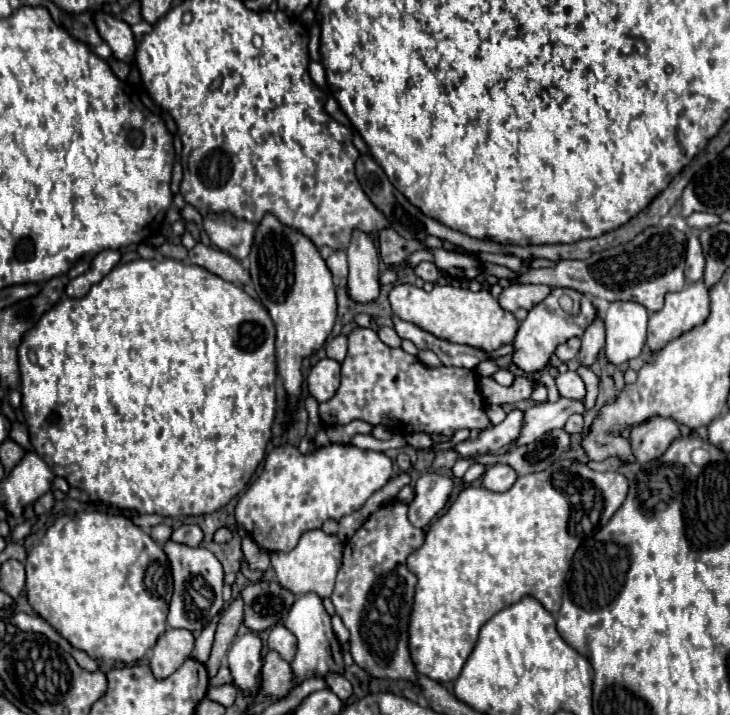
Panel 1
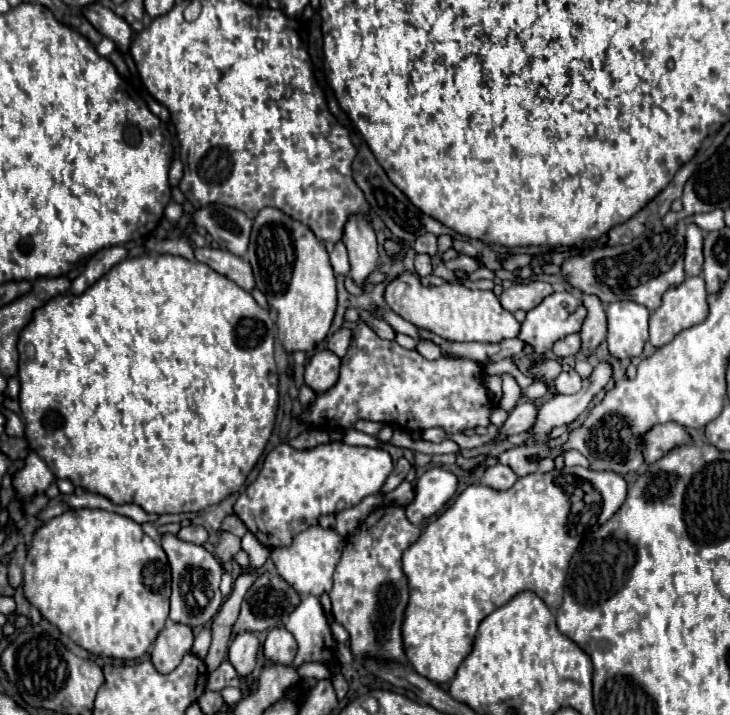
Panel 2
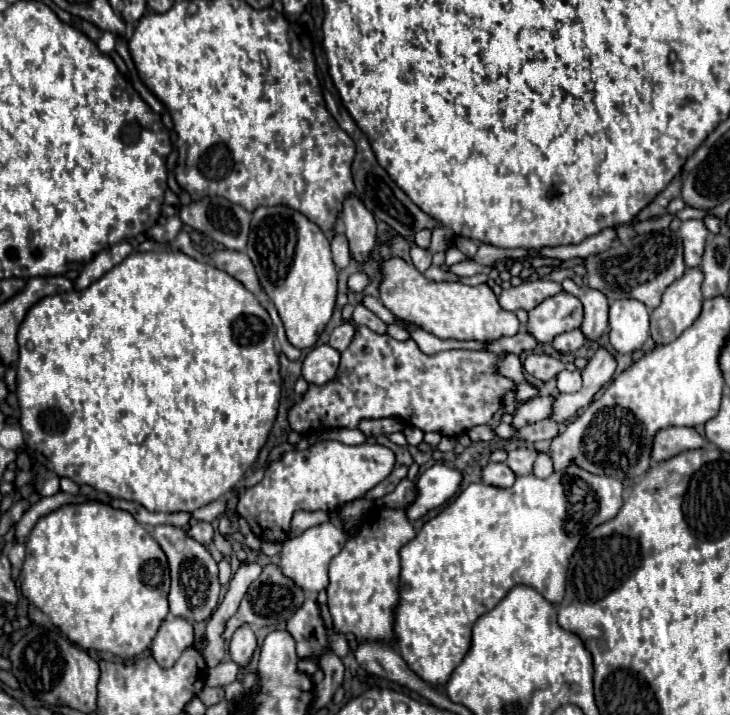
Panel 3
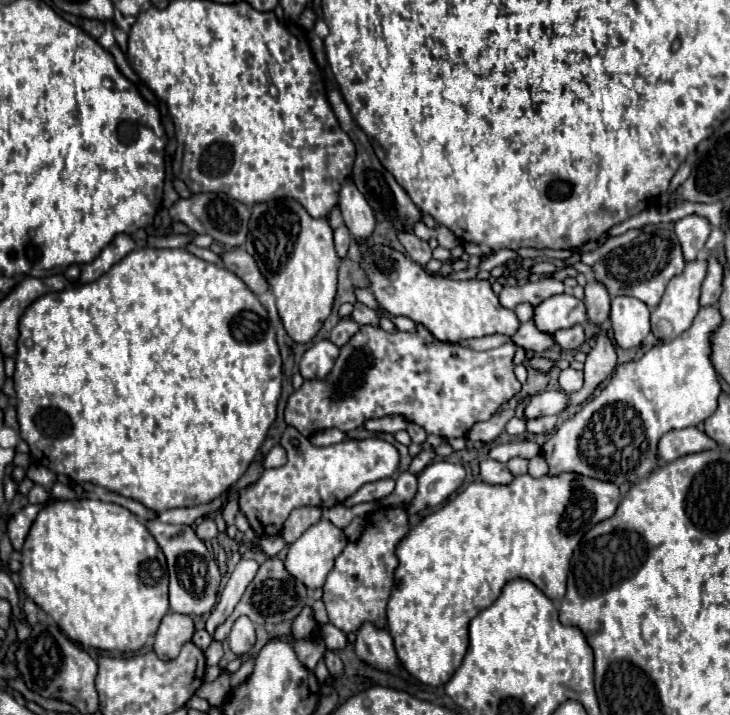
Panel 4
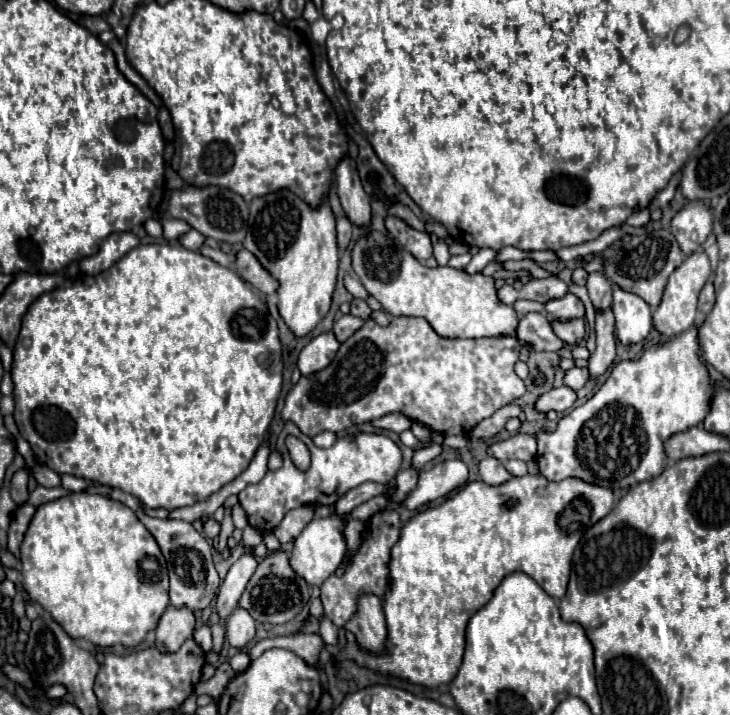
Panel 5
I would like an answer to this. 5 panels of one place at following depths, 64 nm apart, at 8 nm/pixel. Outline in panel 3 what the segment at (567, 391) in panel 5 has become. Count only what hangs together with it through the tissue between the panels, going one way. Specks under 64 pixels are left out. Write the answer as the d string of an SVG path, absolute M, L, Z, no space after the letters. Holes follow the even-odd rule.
M534 396L532 400L520 404L514 414L514 426L522 428L530 422L548 418L552 414L552 404L554 404L554 396Z

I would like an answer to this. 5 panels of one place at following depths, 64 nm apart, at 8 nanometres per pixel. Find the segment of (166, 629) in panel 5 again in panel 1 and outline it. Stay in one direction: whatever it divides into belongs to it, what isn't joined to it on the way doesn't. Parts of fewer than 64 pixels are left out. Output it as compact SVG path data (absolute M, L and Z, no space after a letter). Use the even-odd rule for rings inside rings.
M168 628L150 654L150 668L156 678L168 678L176 672L194 648L192 632L184 628Z

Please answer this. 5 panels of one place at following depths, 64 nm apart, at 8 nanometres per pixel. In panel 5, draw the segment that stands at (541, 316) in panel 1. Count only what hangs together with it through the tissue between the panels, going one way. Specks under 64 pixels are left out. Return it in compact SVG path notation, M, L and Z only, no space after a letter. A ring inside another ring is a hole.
M568 292L562 300L546 302L546 316L548 320L572 320L572 318L584 318L584 304L578 296Z

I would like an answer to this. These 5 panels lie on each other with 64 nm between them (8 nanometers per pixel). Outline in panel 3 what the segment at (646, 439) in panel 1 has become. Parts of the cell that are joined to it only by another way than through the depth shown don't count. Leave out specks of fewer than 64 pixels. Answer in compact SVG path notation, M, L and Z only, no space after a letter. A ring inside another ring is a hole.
M666 428L660 430L654 438L654 446L652 446L652 460L654 462L664 462L680 452L686 450L696 450L696 448L704 448L708 446L708 440L704 436L700 436L694 428Z

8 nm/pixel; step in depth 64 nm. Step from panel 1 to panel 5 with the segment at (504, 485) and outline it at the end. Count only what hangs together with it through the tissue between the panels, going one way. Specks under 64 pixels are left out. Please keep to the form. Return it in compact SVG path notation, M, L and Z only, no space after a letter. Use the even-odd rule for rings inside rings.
M486 456L484 460L480 460L480 480L490 484L490 486L498 486L504 484L512 478L512 474L502 466L502 462L498 462L492 456Z

